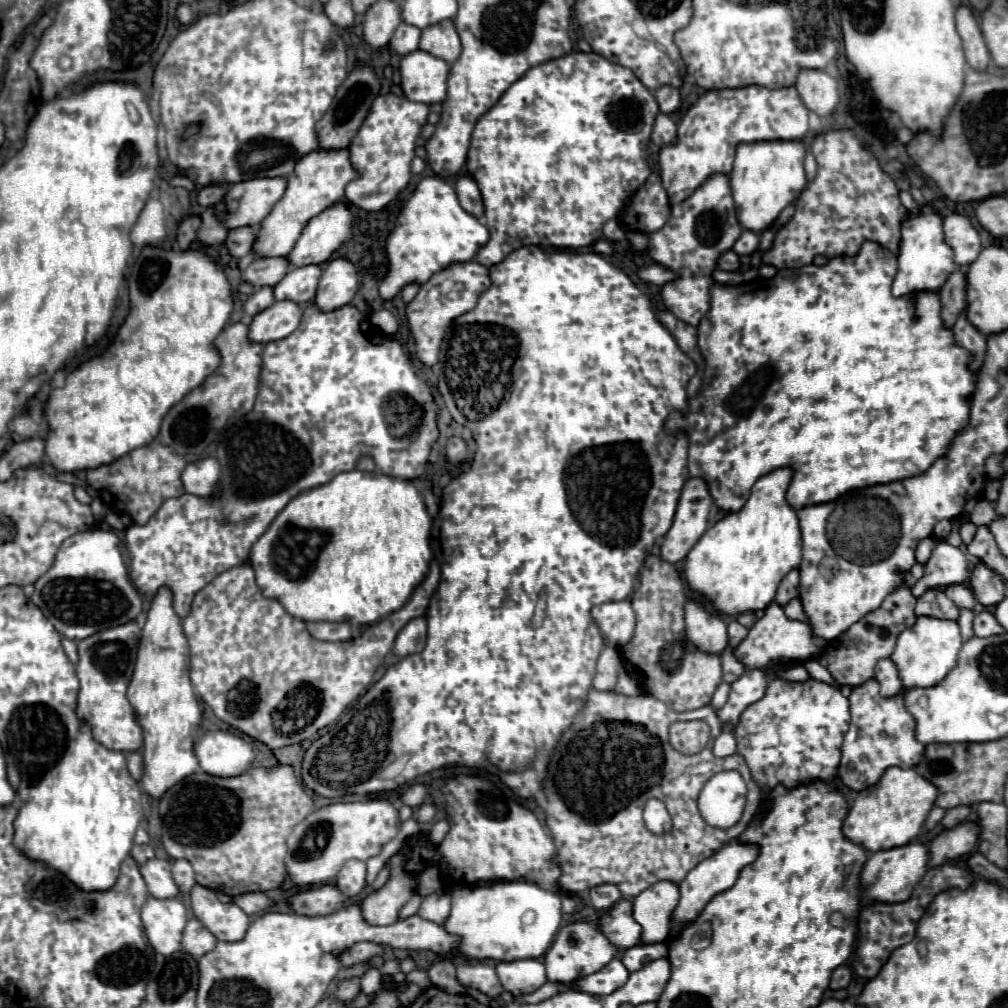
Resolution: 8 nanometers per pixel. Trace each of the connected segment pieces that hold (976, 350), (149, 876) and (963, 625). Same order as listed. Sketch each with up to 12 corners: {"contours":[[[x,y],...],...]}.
{"contours":[[[966,309],[952,331],[956,343],[974,353],[972,369],[984,361],[986,337],[968,321]],[[150,859],[140,867],[148,893],[172,899],[180,893],[170,861]],[[970,609],[960,611],[958,625],[964,641],[974,637]]]}

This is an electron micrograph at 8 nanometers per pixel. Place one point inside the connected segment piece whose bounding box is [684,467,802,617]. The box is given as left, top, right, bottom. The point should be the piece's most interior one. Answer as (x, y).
(738, 562)

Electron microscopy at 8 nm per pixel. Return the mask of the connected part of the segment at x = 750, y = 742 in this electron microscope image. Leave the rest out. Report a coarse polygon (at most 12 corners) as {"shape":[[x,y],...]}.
{"shape":[[768,681],[734,737],[768,795],[834,781],[848,699]]}

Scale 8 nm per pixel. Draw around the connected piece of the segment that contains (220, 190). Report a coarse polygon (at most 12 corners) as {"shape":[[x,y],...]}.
{"shape":[[208,185],[198,193],[204,207],[216,205],[226,195],[224,185]]}

